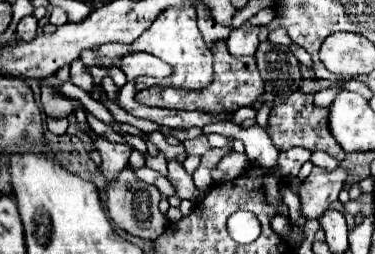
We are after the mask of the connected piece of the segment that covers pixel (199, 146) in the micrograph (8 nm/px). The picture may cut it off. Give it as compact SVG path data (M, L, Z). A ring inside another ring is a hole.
M201 134L201 136L195 138L195 140L185 140L183 146L185 146L185 154L187 154L187 156L191 156L191 154L195 154L195 156L203 156L203 154L207 154L209 150L213 150L205 134Z

